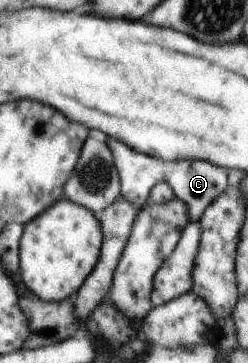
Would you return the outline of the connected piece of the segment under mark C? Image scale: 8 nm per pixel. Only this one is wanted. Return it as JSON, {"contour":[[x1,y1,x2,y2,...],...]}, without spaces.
{"contour":[[109,137,107,139,108,147,111,149,116,169,118,170,118,177,120,178,120,196,129,202,137,206,143,206,148,202,150,190,156,184,167,183,174,192,174,196,182,200,187,207,188,220,191,223,200,222,200,218,203,216,205,209,229,186,229,176,225,168,221,166,215,166,215,164,209,164,209,162,189,162,189,160,178,161,164,161,148,154,140,153,136,151,132,146,125,144,123,141,116,138]]}

